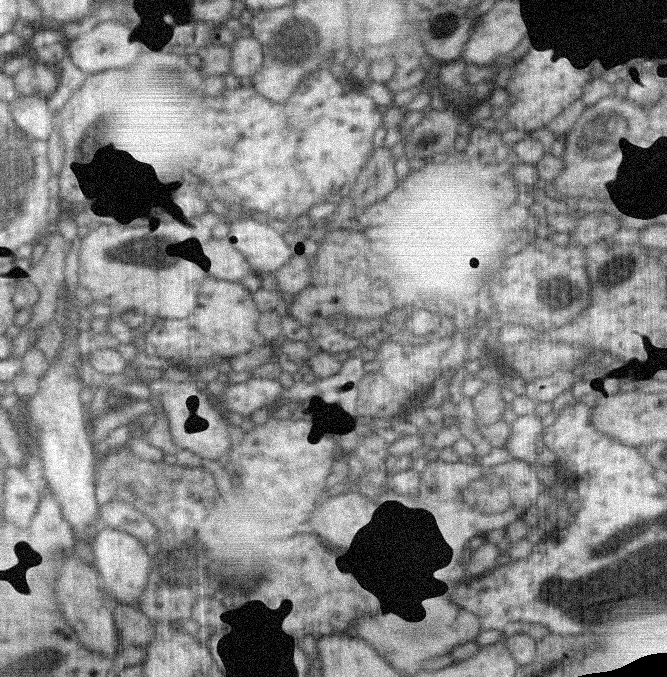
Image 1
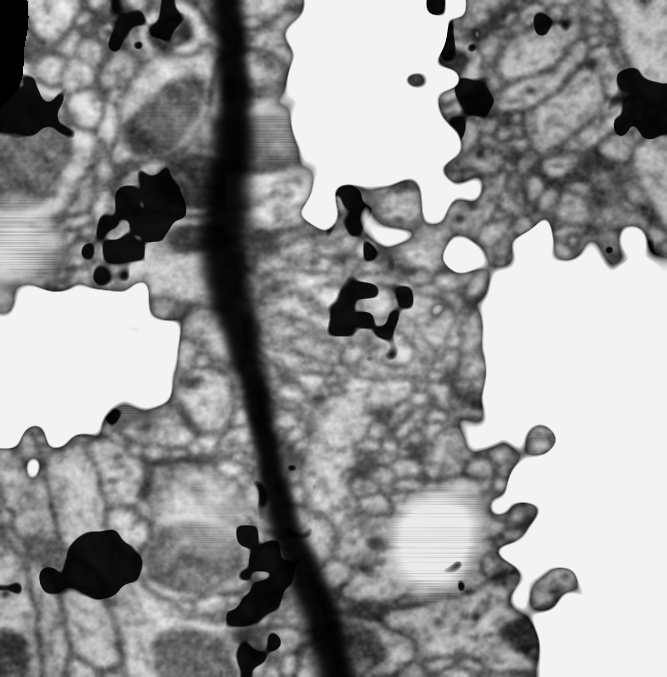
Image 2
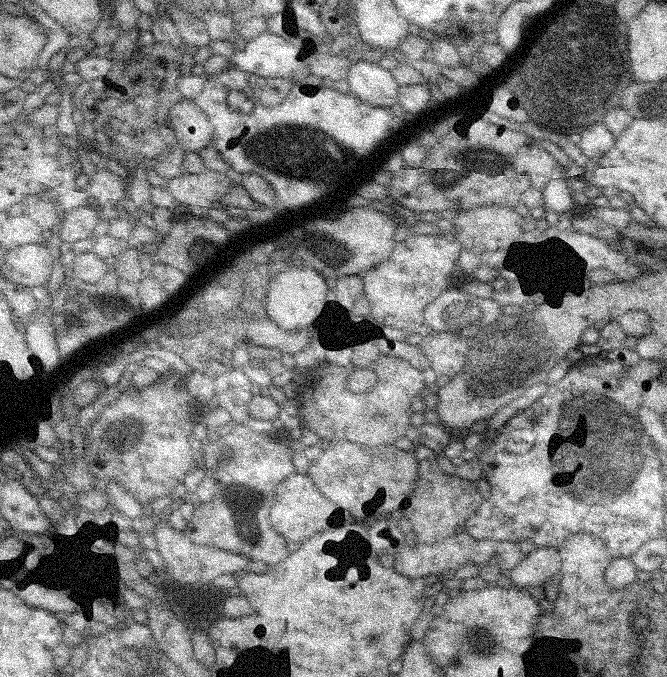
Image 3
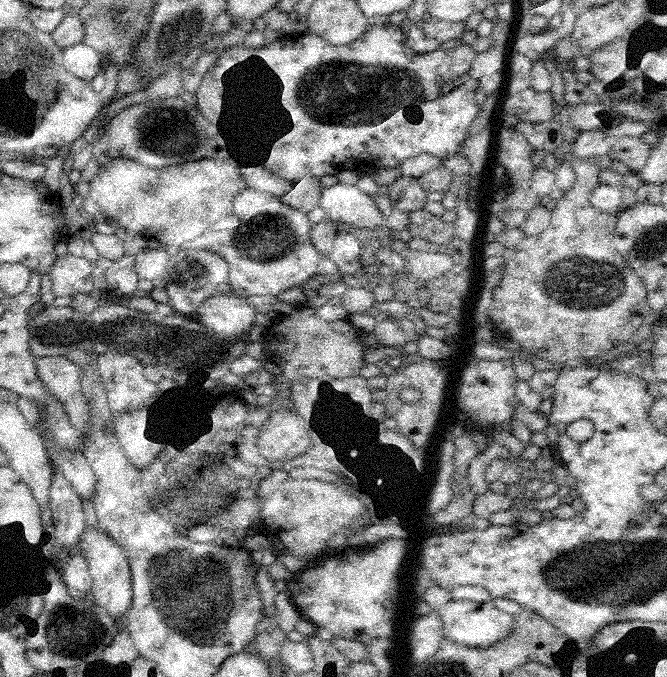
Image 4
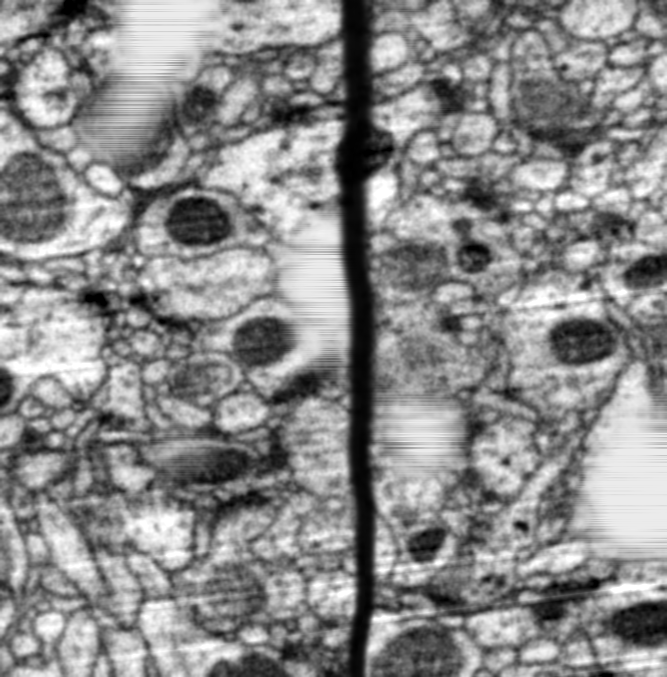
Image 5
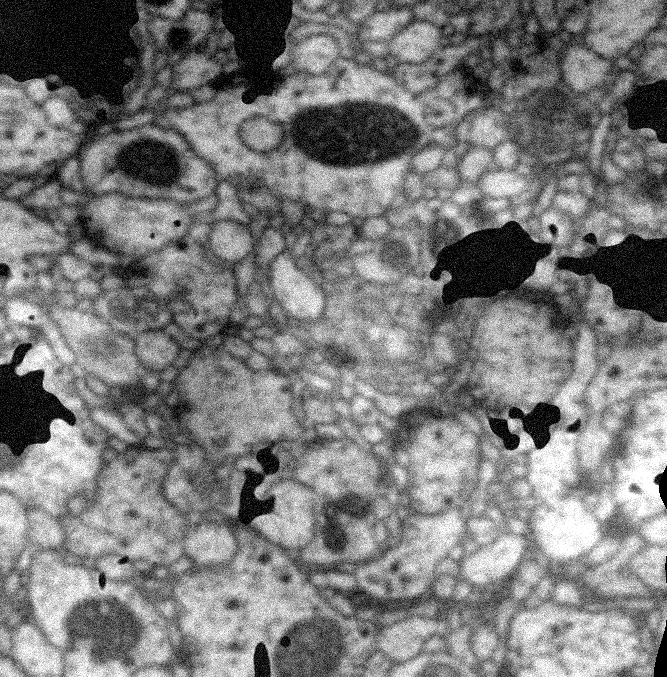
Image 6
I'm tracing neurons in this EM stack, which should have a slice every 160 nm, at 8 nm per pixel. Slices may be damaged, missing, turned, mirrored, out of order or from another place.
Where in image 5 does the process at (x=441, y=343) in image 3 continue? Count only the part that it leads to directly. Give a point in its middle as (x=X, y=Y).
(x=238, y=413)

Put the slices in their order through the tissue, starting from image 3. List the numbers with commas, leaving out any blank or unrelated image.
3, 6, 5, 4, 2, 1

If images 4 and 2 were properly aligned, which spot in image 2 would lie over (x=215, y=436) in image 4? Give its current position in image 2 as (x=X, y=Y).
(x=207, y=504)

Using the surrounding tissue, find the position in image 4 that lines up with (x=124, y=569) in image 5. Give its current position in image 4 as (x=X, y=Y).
(x=97, y=444)

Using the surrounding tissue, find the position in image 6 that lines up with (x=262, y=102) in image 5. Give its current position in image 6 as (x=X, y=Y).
(x=228, y=56)

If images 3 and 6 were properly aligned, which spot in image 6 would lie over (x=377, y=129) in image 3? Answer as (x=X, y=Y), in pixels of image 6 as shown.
(x=315, y=99)

